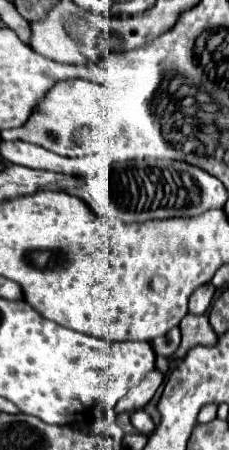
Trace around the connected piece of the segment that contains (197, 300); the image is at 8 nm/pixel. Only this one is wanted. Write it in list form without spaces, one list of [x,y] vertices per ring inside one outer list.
[[[206,285],[198,287],[198,289],[190,295],[188,307],[190,307],[190,313],[196,313],[196,315],[206,313],[206,309],[210,307],[210,303],[206,303]]]

